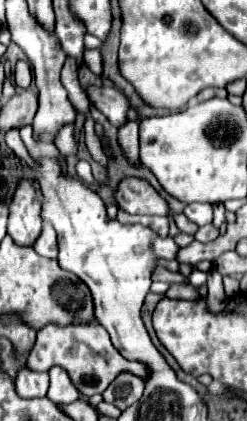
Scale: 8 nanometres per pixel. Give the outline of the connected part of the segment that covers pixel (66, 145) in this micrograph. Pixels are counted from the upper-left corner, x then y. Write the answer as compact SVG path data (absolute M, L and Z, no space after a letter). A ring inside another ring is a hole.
M74 123L60 127L60 131L56 133L56 137L52 141L64 157L68 157L68 155L72 155L72 153L76 153L78 150L77 142L74 138L74 128Z

